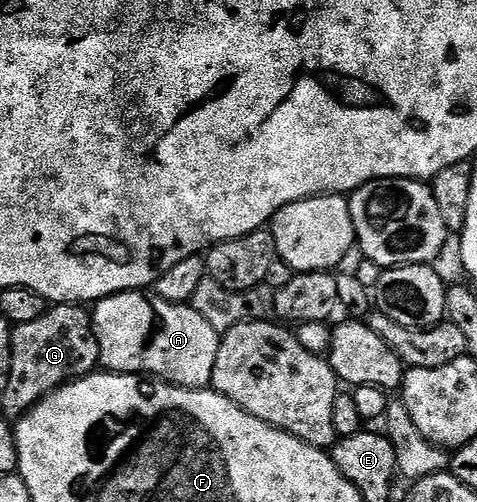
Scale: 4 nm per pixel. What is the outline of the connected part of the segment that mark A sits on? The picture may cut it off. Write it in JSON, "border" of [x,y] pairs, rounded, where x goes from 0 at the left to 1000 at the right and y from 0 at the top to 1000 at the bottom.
{"border":[[[302,580],[241,584],[199,602],[191,618],[193,651],[210,693],[210,727],[229,743],[281,743],[377,767],[386,775],[423,775],[444,765],[449,723],[457,715],[463,665],[453,663],[400,606],[367,608]]]}

